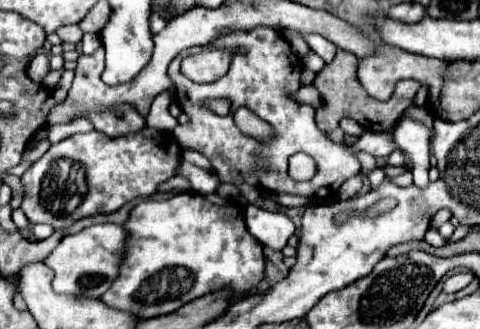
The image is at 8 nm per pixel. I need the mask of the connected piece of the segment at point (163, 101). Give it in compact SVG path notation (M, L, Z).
M163 91L155 97L151 111L147 115L147 127L157 127L157 129L165 129L165 131L173 131L173 127L177 125L177 119L171 117L169 113L169 103L173 101L173 91Z

